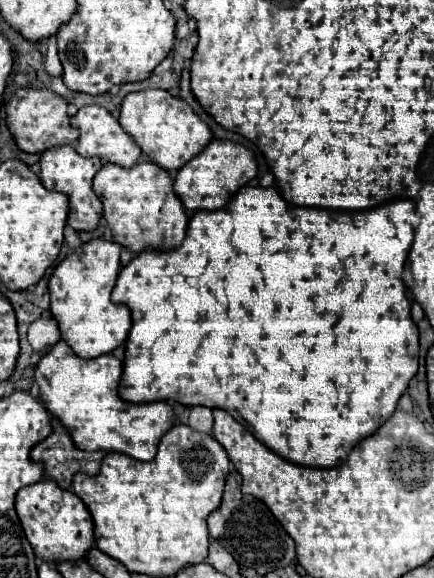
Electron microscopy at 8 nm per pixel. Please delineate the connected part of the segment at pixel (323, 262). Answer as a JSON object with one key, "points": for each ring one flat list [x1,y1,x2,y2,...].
{"points":[[244,186,238,190,238,194,234,196,234,200,230,200,230,204,222,210,216,210,216,212,196,212,190,222,188,222,188,232,186,232,186,238,184,238,184,244,178,248,178,250,172,250,172,252,140,252,126,268,120,270,120,276,118,276,118,282,112,290,112,302,114,304,124,304,130,314,132,314,132,330,128,334,128,340,126,340,126,356,124,356,124,372,122,372,122,378,120,378,120,386,118,386,118,394,122,394,122,398,126,402,134,402,134,404,140,404,140,402,180,402,184,406,208,406,208,408,220,408,220,410,226,410,230,416,234,416,240,424,244,424,254,436,256,440,260,440,266,448,270,448,272,452,276,452,278,456,282,456,284,460,292,462,292,464,298,464,298,466,310,466,310,468,336,468,336,466,342,466,352,450,352,446,360,440,360,438,366,438,370,436,374,430,378,430,382,426,382,422,386,422,386,418,390,418,396,410,396,404,400,400,400,396,404,394,404,390,408,388,408,382,410,378,416,374,418,370,418,328,416,324,410,320,410,302,406,298,406,290,404,290,404,284,400,280,400,274,404,272,404,262,408,258,408,252,410,252,410,246,412,246,412,236,414,236,414,228,412,228,412,222,410,222,410,214,414,210,414,204,410,200,394,200,394,202,388,202,388,204,382,204,378,208,372,208,372,210,358,210,358,212,330,212,330,210,322,210,322,208,302,208,304,216,296,216,296,208,292,204,286,204,286,200,280,196,280,192,276,188,252,188,252,186]]}

